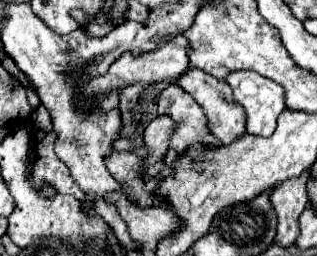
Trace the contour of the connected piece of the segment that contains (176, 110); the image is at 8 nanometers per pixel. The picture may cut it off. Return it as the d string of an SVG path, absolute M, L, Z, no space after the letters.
M171 83L169 87L165 87L165 91L161 91L157 101L157 115L171 117L175 121L175 129L169 141L169 147L175 153L183 153L191 143L217 143L217 139L205 125L201 107L191 99L191 95L183 93L177 83Z

